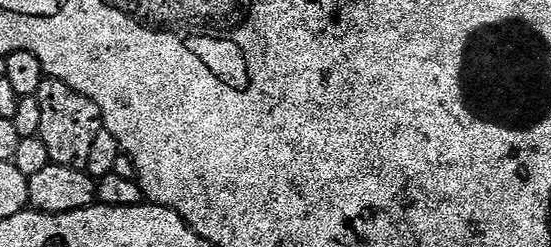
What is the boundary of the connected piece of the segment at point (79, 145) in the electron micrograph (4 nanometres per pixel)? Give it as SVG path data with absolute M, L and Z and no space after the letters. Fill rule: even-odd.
M44 79L37 94L41 105L41 127L38 136L48 147L52 162L57 165L86 166L99 133L104 132L103 112L85 95L64 81Z

